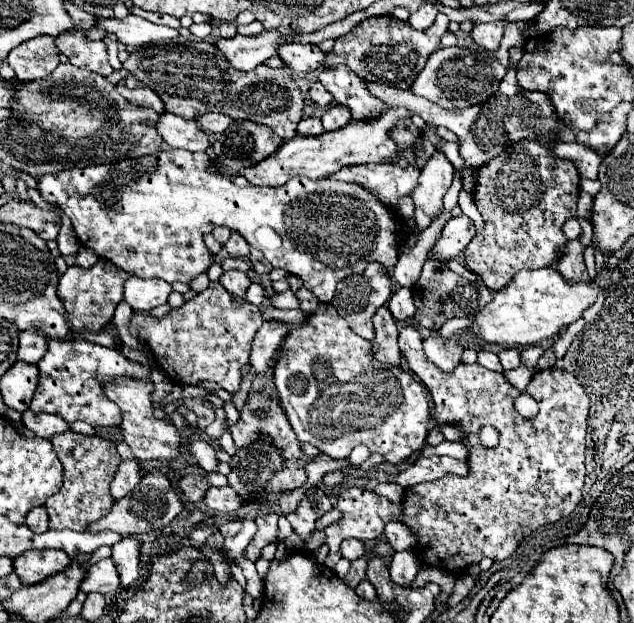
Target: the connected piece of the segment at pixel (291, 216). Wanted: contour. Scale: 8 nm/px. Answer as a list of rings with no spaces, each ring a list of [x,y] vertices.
[[[170,149],[170,151],[158,151],[156,155],[140,157],[140,159],[126,159],[126,161],[110,163],[110,165],[90,165],[90,167],[84,167],[84,169],[72,167],[72,169],[64,169],[64,171],[58,171],[58,173],[42,175],[38,179],[36,189],[40,191],[40,195],[42,195],[42,199],[46,203],[52,203],[52,205],[60,207],[70,217],[72,227],[74,227],[74,231],[76,231],[76,235],[78,235],[78,239],[80,239],[80,243],[84,247],[92,249],[98,257],[112,261],[116,267],[120,267],[128,275],[136,275],[136,277],[142,277],[142,279],[164,279],[168,283],[174,283],[174,281],[190,283],[200,273],[206,273],[211,264],[211,255],[204,244],[203,235],[204,233],[212,233],[212,229],[220,227],[220,225],[230,227],[232,231],[238,231],[248,241],[248,245],[252,245],[252,247],[256,247],[256,249],[260,249],[264,253],[264,257],[272,263],[272,267],[284,269],[286,273],[300,277],[302,285],[306,289],[310,289],[324,303],[332,301],[334,287],[336,287],[338,281],[350,277],[352,273],[364,271],[364,267],[368,263],[372,263],[372,261],[382,263],[392,273],[392,269],[394,269],[394,265],[398,261],[398,245],[400,245],[400,239],[402,239],[402,223],[398,221],[396,213],[390,207],[384,207],[372,193],[364,191],[364,187],[354,185],[354,183],[332,181],[332,179],[316,179],[316,181],[312,181],[308,177],[290,179],[286,185],[280,185],[280,187],[252,187],[252,185],[236,187],[230,179],[224,179],[222,175],[210,173],[210,167],[212,167],[212,161],[210,161],[208,153],[190,153],[190,151],[184,151],[184,149]]]

